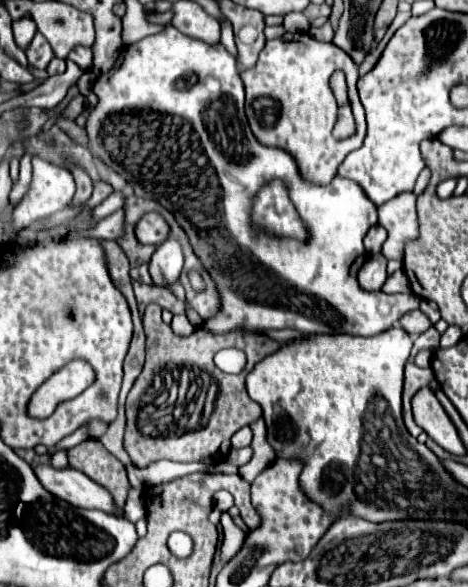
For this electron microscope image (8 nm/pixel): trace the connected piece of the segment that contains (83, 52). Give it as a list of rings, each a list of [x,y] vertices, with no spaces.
[[[75,47],[71,53],[69,53],[69,59],[75,61],[81,69],[91,69],[93,65],[93,55],[91,55],[91,49],[89,47]]]

